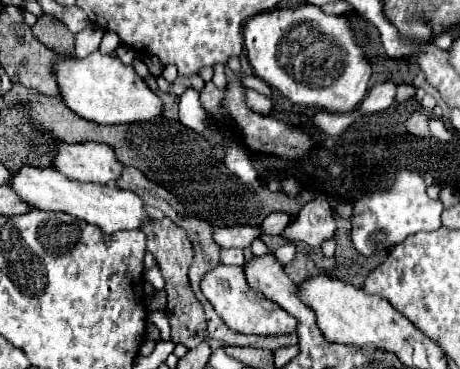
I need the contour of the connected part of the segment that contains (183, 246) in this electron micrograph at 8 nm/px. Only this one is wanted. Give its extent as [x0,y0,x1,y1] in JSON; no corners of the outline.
[141,219,207,349]

